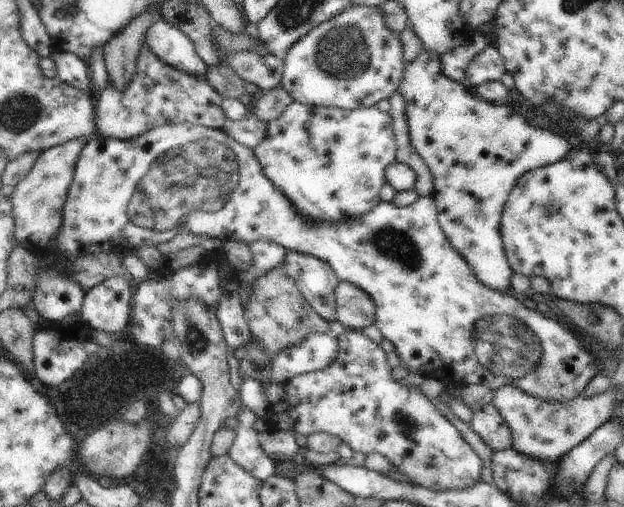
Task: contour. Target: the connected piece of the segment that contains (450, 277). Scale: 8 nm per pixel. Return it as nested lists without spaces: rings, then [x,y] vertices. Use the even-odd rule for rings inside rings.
[[[166,123],[127,141],[113,138],[105,139],[102,136],[97,139],[90,138],[90,140],[86,141],[85,147],[80,151],[74,174],[69,184],[67,199],[61,211],[63,212],[63,221],[59,229],[57,240],[55,241],[55,248],[49,251],[49,253],[44,254],[52,256],[51,268],[37,276],[37,291],[33,296],[32,302],[34,310],[36,310],[38,314],[41,314],[49,324],[58,325],[63,318],[80,311],[83,305],[83,298],[86,294],[78,284],[69,278],[68,272],[61,268],[61,264],[64,260],[68,262],[68,260],[77,258],[77,256],[86,256],[102,251],[113,251],[114,248],[118,248],[118,246],[132,248],[132,250],[134,250],[134,248],[139,249],[140,247],[158,246],[160,243],[167,243],[182,232],[207,234],[208,236],[220,238],[222,241],[234,239],[248,244],[252,244],[260,239],[272,239],[284,248],[314,255],[319,259],[325,260],[327,263],[330,263],[330,266],[334,269],[340,281],[355,284],[358,288],[366,292],[366,294],[369,294],[375,304],[375,325],[382,333],[383,338],[387,338],[394,344],[394,350],[400,359],[400,365],[408,368],[409,372],[414,372],[414,374],[420,373],[424,377],[436,378],[436,380],[441,380],[446,386],[454,386],[454,388],[462,384],[469,385],[470,382],[474,382],[475,385],[484,385],[493,391],[497,391],[501,386],[512,383],[533,397],[538,397],[543,401],[553,403],[574,400],[580,395],[580,392],[588,386],[588,382],[597,374],[598,362],[594,362],[590,353],[586,352],[584,348],[580,346],[578,335],[573,326],[568,327],[560,321],[545,318],[537,310],[535,311],[524,307],[518,299],[512,296],[512,293],[506,295],[493,288],[488,288],[485,284],[482,284],[482,281],[479,281],[476,276],[474,276],[474,273],[470,270],[470,265],[467,264],[467,260],[464,260],[464,258],[460,256],[460,253],[451,247],[446,235],[442,232],[440,223],[438,222],[437,206],[432,195],[419,197],[416,202],[405,207],[397,207],[395,204],[382,201],[363,217],[352,217],[339,223],[310,221],[309,217],[305,219],[299,215],[293,208],[293,204],[283,195],[283,192],[280,192],[276,186],[262,174],[261,166],[253,150],[231,139],[225,132],[222,132],[222,129],[209,129],[208,127],[190,125],[187,123]]]

